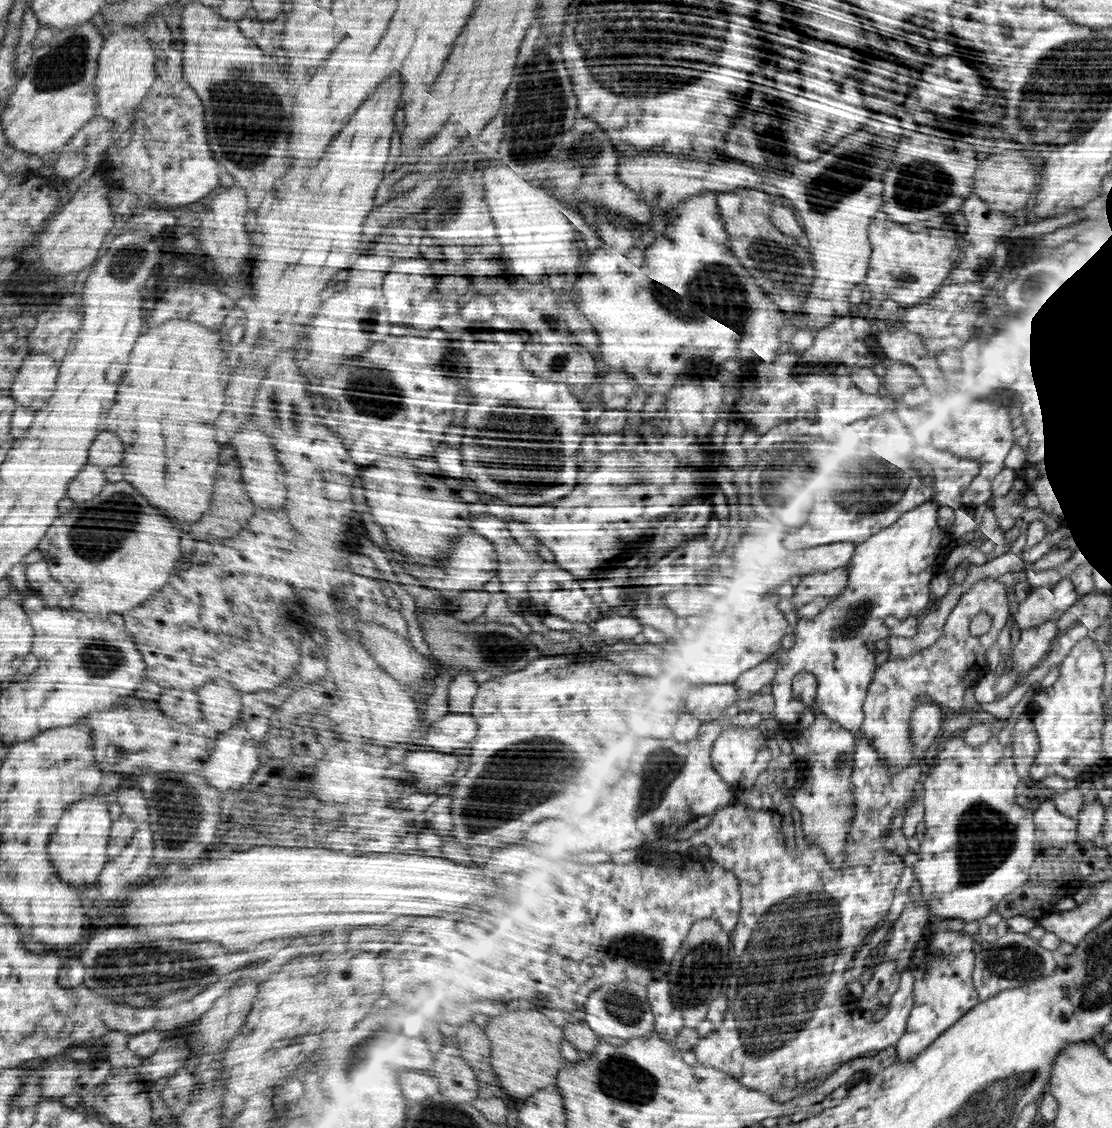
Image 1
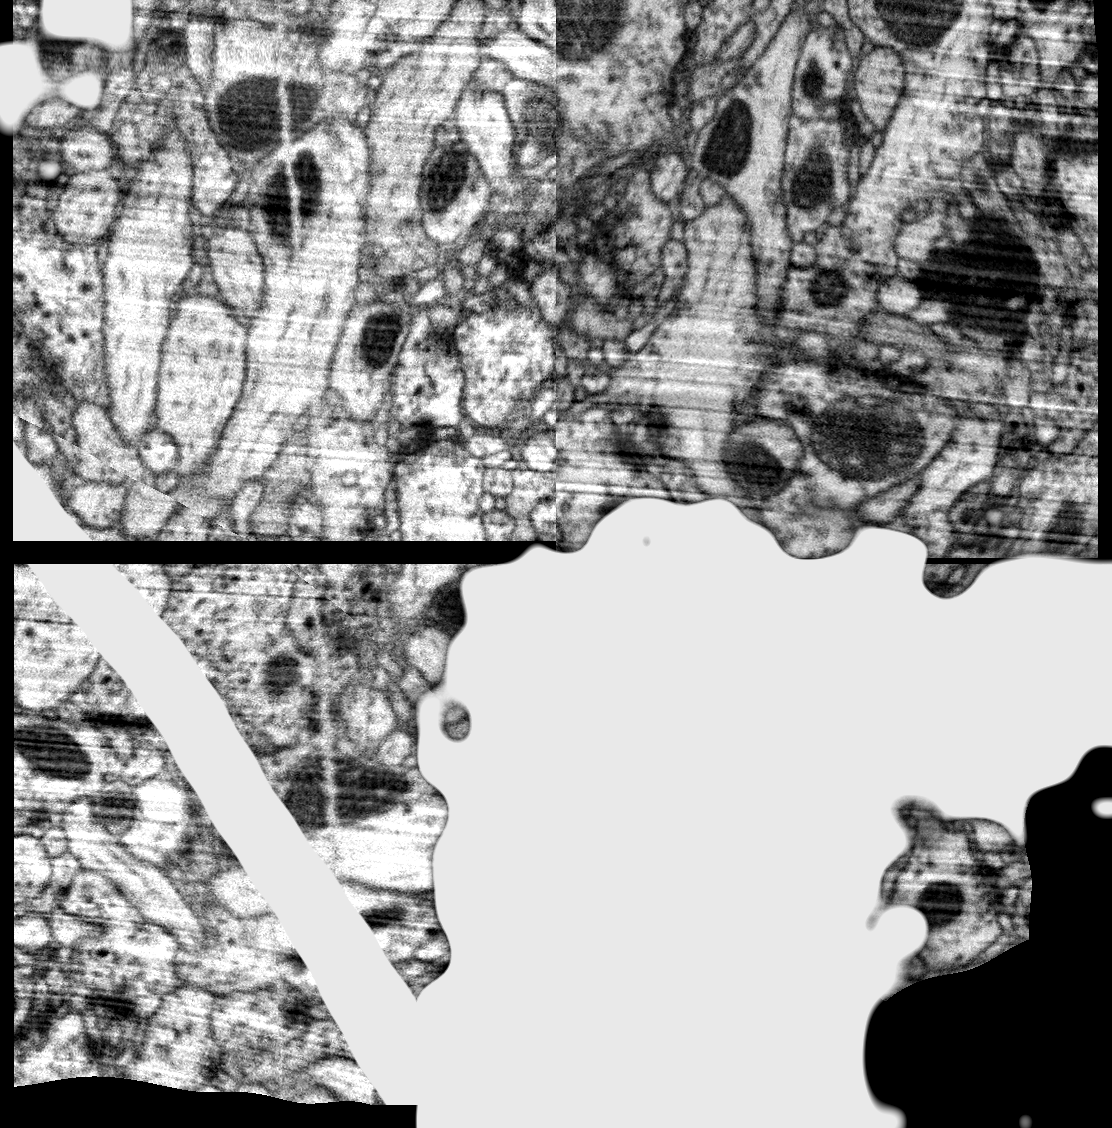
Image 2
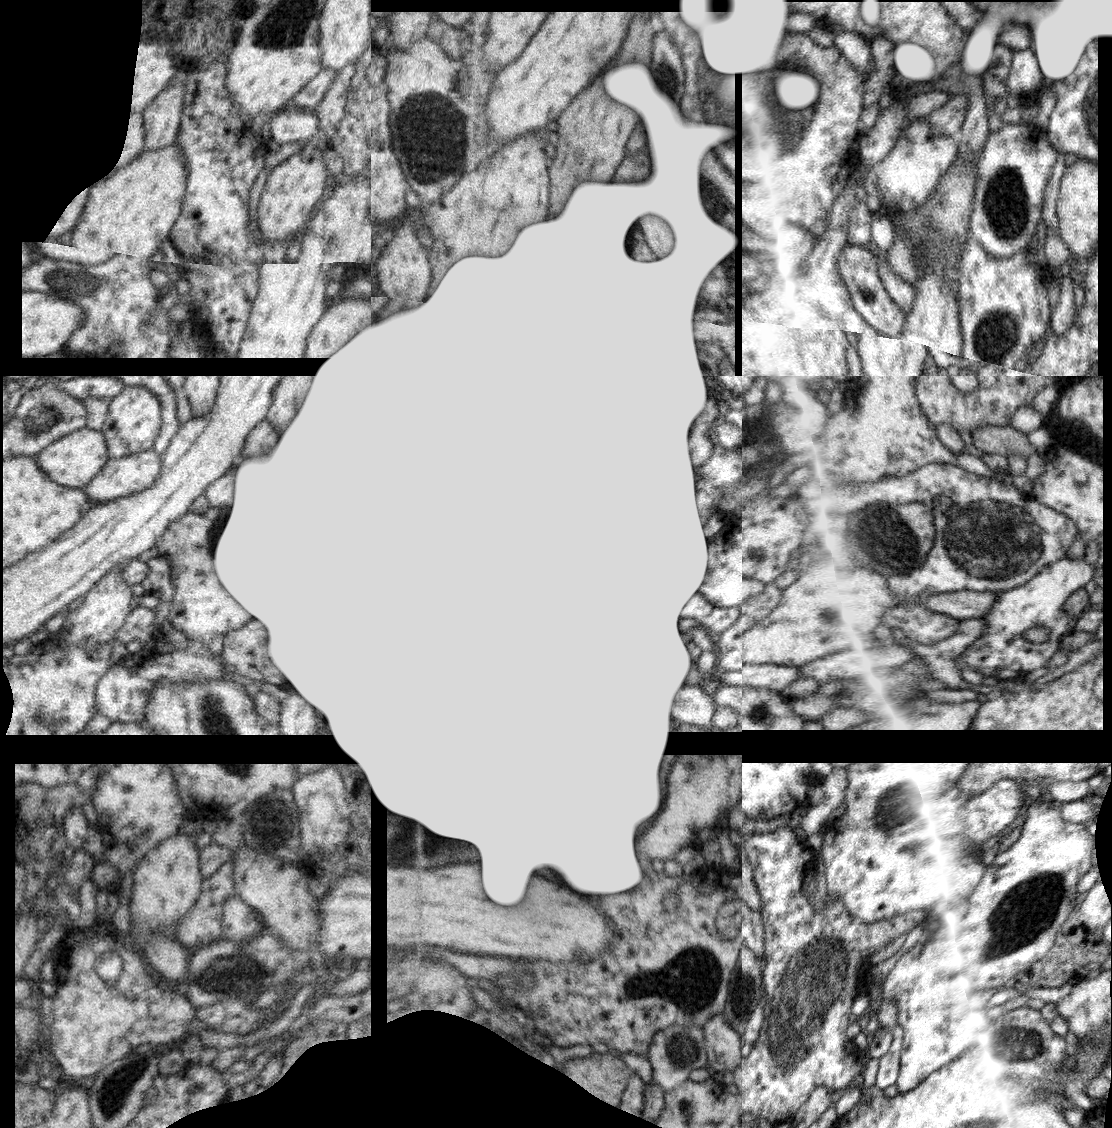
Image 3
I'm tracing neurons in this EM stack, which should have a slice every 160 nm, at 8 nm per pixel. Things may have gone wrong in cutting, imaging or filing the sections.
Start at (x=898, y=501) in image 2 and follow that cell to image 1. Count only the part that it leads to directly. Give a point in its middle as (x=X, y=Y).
(x=746, y=627)

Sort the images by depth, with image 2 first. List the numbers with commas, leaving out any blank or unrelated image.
2, 3, 1

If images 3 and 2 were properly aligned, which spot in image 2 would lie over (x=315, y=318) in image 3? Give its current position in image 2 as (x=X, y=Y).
(x=163, y=337)

